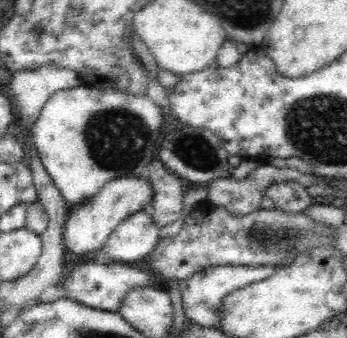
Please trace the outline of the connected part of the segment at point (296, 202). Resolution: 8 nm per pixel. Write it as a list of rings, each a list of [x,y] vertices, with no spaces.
[[[276,181],[265,188],[265,195],[276,203],[277,208],[289,212],[290,214],[300,214],[312,204],[312,196],[306,191],[304,185],[298,181]]]

